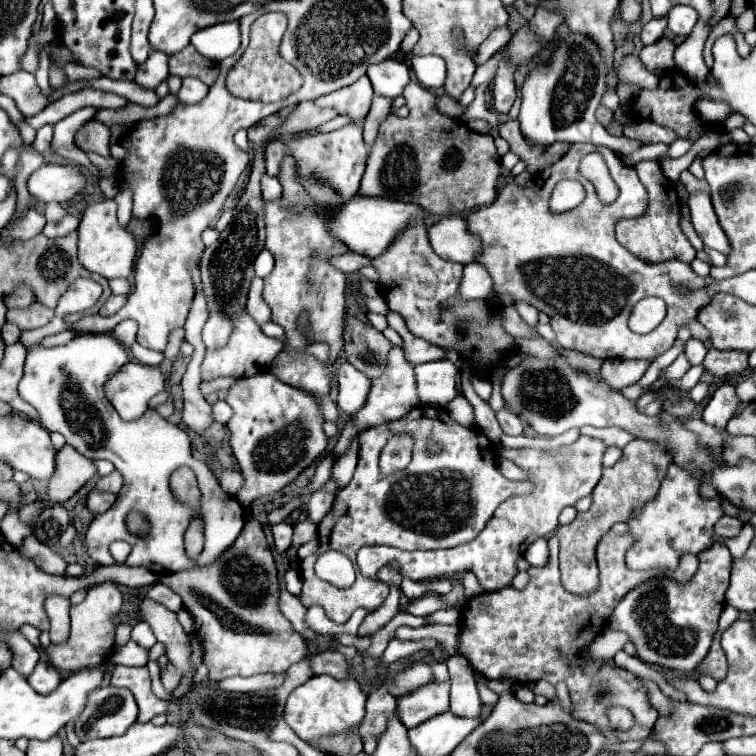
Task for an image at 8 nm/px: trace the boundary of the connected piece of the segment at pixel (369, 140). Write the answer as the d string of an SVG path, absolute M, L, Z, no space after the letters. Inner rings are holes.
M373 97L373 105L371 105L371 111L367 113L365 121L363 121L363 139L365 139L365 145L373 145L375 143L375 137L377 137L377 127L379 123L391 113L391 99L387 97Z

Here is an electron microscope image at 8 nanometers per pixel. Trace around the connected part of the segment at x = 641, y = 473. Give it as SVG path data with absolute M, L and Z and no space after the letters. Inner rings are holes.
M631 441L623 447L623 457L613 465L603 469L603 477L597 483L593 491L593 505L585 513L577 513L575 521L569 525L559 525L555 529L555 535L559 539L559 569L561 569L561 583L563 587L573 593L591 593L591 589L597 589L597 561L595 561L595 549L601 541L601 537L621 521L627 521L645 501L651 501L657 495L659 483L667 473L669 457L657 449L657 445L649 445L649 441Z

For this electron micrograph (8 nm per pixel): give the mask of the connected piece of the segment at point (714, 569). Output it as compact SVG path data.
M715 543L705 553L699 553L699 569L689 583L679 585L673 579L659 577L629 591L607 619L607 629L627 633L641 661L691 673L709 653L711 637L717 631L717 621L725 607L729 571L731 553L725 545Z

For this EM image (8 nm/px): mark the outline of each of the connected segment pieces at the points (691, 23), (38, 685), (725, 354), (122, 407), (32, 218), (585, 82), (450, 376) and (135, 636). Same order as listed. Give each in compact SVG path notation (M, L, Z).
M681 5L681 7L673 7L669 11L669 25L667 27L673 35L687 37L691 33L691 29L695 27L695 23L697 23L697 11L693 7Z
M39 661L35 671L31 673L31 677L27 679L29 685L41 693L41 695L49 695L51 691L57 689L57 685L61 683L61 673L57 669L53 669L49 663L45 661Z
M709 349L703 367L707 373L711 373L713 377L725 377L725 375L735 375L745 371L747 365L747 355L741 355L741 351L717 351L717 349Z
M129 361L105 383L105 397L125 419L137 419L147 411L147 403L153 395L165 389L163 373L157 367Z
M29 211L23 219L19 219L17 223L13 223L13 227L3 229L1 237L3 239L31 239L35 235L39 235L45 227L45 217L37 211Z
M571 33L563 39L549 61L549 65L537 65L535 71L523 83L523 103L519 113L519 125L523 137L533 145L551 145L555 141L569 143L593 143L605 145L619 155L627 155L639 147L637 141L627 137L613 137L595 119L595 111L605 93L605 63L597 45L591 45L587 37Z
M439 359L415 367L417 393L423 405L445 407L461 393L459 367L449 359Z
M143 621L133 627L131 639L137 641L139 645L143 645L143 647L153 647L153 645L157 643L157 639L155 639L155 635L153 635L153 629L151 629L147 623L143 623Z

